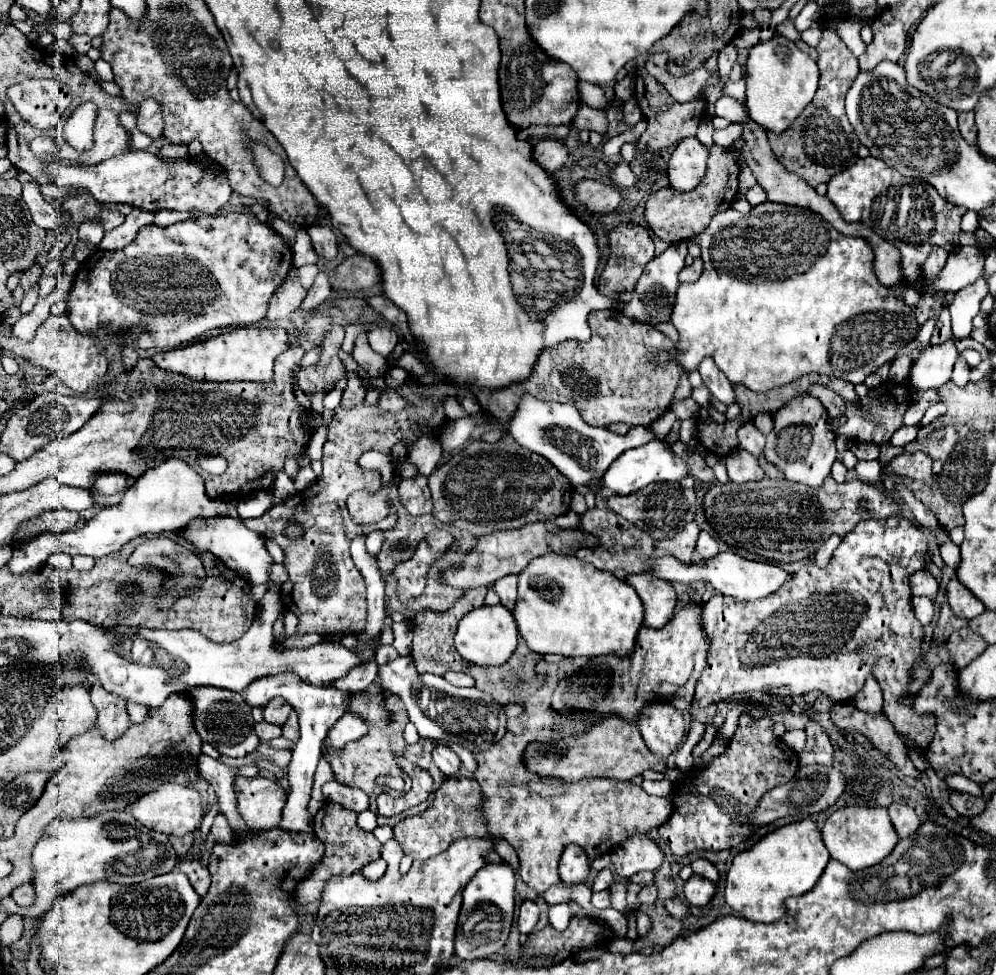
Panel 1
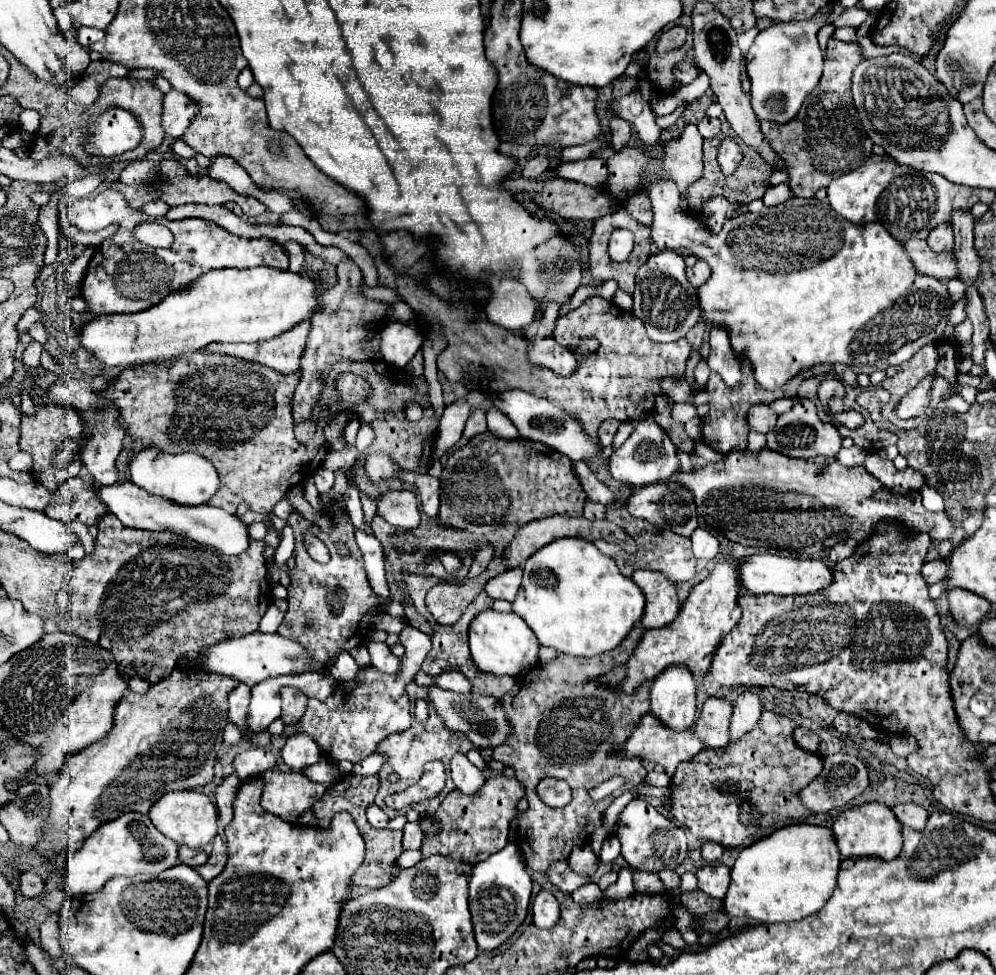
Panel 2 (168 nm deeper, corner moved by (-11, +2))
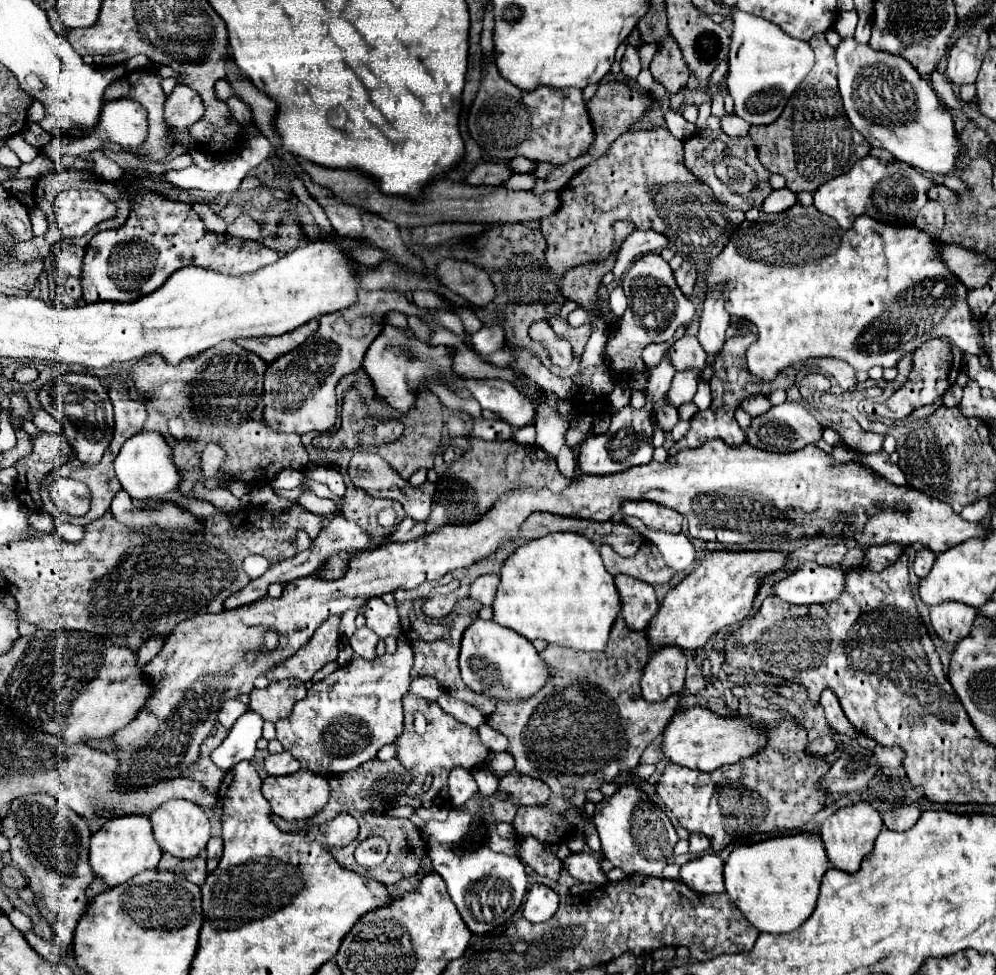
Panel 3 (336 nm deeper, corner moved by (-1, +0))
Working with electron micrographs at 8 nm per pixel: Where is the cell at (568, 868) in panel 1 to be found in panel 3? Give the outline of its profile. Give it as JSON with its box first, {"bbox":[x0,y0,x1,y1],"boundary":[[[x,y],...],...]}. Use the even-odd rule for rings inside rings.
{"bbox":[562,853,606,883],"boundary":[[[570,853],[562,863],[564,869],[582,883],[606,883],[606,875],[600,869],[600,861],[590,853]]]}

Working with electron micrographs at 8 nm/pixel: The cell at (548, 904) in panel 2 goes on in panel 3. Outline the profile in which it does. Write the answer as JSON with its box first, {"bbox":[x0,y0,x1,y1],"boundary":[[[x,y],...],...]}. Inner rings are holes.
{"bbox":[524,885,558,923],"boundary":[[[532,885],[524,903],[524,917],[530,923],[548,921],[558,909],[558,895],[546,885]]]}

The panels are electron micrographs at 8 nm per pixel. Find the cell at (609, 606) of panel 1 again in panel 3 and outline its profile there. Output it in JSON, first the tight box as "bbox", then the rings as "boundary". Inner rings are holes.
{"bbox":[494,533,620,651],"boundary":[[[556,533],[520,545],[512,557],[506,559],[500,571],[500,585],[494,599],[494,621],[514,629],[526,639],[544,639],[560,647],[576,651],[604,651],[610,637],[610,627],[620,613],[620,595],[614,577],[602,565],[598,545],[576,533]]]}

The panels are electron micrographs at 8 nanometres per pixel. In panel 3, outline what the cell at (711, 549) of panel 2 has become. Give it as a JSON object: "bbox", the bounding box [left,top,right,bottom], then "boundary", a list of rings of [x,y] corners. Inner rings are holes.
{"bbox":[624,517,696,571],"boundary":[[[626,517],[624,522],[636,528],[640,534],[652,543],[658,545],[666,565],[670,565],[674,571],[692,571],[696,565],[696,547],[684,533],[671,534],[662,531],[654,531],[645,527],[637,518]]]}

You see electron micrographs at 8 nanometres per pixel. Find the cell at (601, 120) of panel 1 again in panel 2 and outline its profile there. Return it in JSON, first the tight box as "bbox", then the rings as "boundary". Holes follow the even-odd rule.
{"bbox":[610,117,632,151],"boundary":[[[614,117],[610,121],[610,131],[612,131],[612,149],[614,151],[620,151],[622,147],[626,147],[630,135],[632,135],[632,129],[630,129],[630,123],[620,119],[620,117]]]}

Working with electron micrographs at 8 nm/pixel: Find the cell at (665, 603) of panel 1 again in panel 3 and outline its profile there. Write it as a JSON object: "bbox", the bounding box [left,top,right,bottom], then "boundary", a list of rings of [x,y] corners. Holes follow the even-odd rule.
{"bbox":[614,575,660,631],"boundary":[[[616,575],[614,581],[622,597],[622,617],[626,625],[632,631],[644,631],[660,607],[654,587],[628,575]]]}

